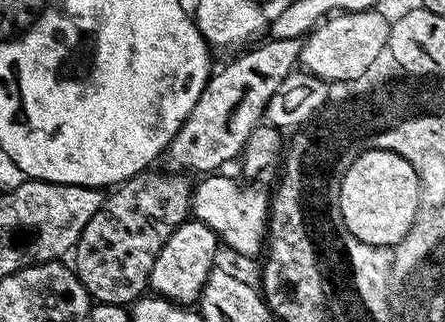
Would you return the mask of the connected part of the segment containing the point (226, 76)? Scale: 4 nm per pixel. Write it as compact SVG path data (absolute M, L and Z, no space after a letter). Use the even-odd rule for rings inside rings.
M270 37L243 50L239 54L243 55L232 60L219 75L218 72L211 74L210 82L200 93L192 113L188 113L184 125L170 142L168 159L170 155L171 161L178 166L175 168L186 173L214 173L222 169L225 163L233 159L235 162L241 156L242 147L252 129L263 122L272 93L276 93L276 89L280 89L280 81L284 81L284 77L299 66L298 54L301 51L302 43L299 40Z

